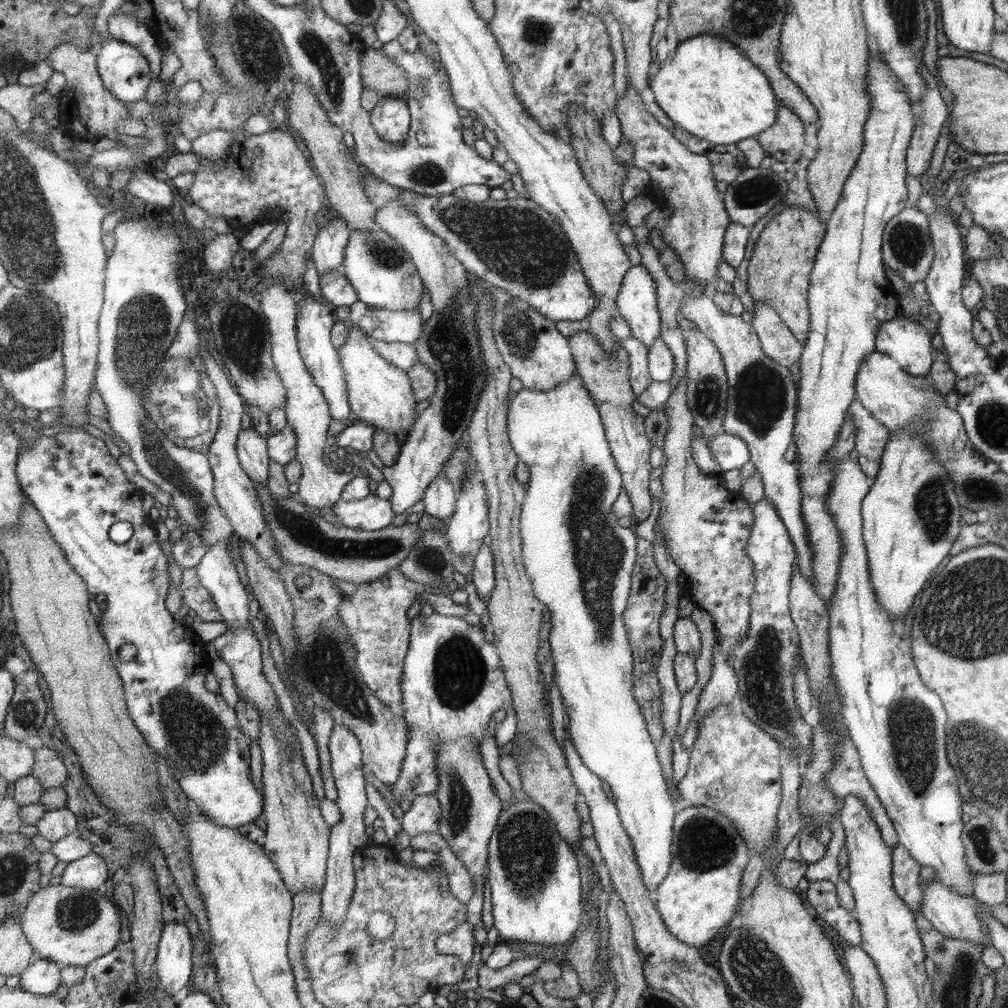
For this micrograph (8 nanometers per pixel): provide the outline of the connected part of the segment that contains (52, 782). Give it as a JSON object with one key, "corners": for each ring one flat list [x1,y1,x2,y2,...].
{"corners":[[42,747,35,750,36,762,31,776,34,776,46,790,64,787,68,782,68,772,57,749]]}

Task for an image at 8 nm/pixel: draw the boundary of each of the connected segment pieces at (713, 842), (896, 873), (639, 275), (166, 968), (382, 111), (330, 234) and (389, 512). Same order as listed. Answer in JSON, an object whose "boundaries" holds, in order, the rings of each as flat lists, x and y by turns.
{"boundaries":[[[707,807,680,811,674,830,674,858,666,880,654,892,655,905,672,935,700,948,718,938,740,915,740,881,751,850,728,816]],[[900,844,893,848,894,866,892,880,894,890,906,901,911,910,920,912,921,907,921,865,910,856,908,850,905,850]],[[644,265,631,266,623,278,619,304,620,315,630,326,630,337,646,348,654,346,662,334,662,313,658,308,658,287]],[[168,923,159,940,154,973,158,986,173,996,187,988,192,977,194,939,187,924]],[[381,96,371,111,372,126,388,142,403,143,411,128,408,108,406,100,398,100,398,96]],[[339,214,326,227,320,229,315,238,314,248,311,249,312,260,319,276,334,268,341,268,351,231]],[[375,493,352,502,341,498,329,510,334,516,338,516,340,526,376,532,392,525,392,519,396,515,390,501,378,497]]]}

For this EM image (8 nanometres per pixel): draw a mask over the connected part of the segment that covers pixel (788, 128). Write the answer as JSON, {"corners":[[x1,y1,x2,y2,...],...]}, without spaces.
{"corners":[[781,104,775,124,755,139,762,145,767,156,789,165,802,157,802,148,806,144,805,127,792,110]]}

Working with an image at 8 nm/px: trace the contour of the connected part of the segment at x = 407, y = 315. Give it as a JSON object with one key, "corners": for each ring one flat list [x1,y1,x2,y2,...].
{"corners":[[364,302,350,307,350,320,371,339,414,345,423,333,423,316,418,308,392,311,376,309]]}

